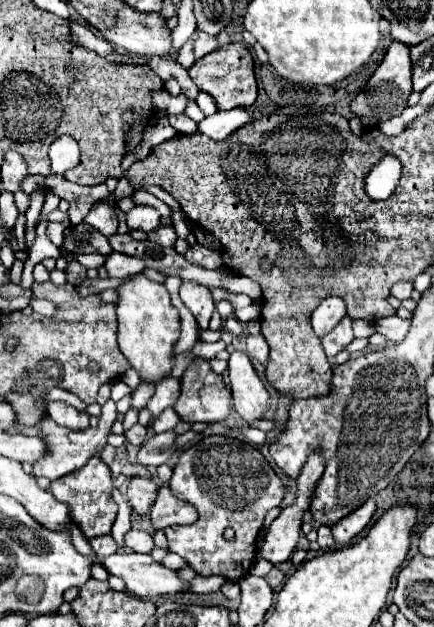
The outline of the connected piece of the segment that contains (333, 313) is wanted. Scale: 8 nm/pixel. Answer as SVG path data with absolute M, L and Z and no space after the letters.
M329 296L325 298L315 312L311 314L311 326L315 330L315 334L321 338L323 334L327 334L343 316L345 316L345 304L341 298L337 296Z

